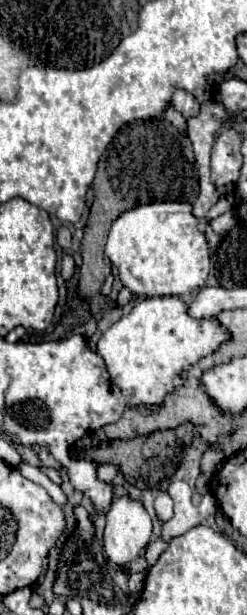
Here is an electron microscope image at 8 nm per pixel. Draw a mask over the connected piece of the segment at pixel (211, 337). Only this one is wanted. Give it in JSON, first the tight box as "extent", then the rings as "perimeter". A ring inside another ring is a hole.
{"extent":[98,296,230,406],"perimeter":[[[162,296],[136,302],[130,314],[102,334],[98,354],[104,358],[126,406],[162,406],[166,394],[184,384],[188,370],[204,356],[216,352],[226,340],[230,340],[230,332],[216,318],[196,320],[188,314],[186,302],[176,296]]]}

